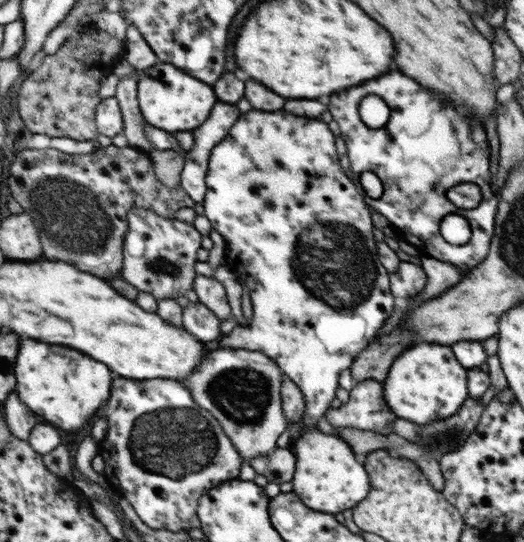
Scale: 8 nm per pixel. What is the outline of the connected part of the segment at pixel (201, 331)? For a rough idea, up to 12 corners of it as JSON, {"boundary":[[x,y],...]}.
{"boundary":[[201,302],[182,308],[185,330],[201,342],[221,338],[222,321]]}

